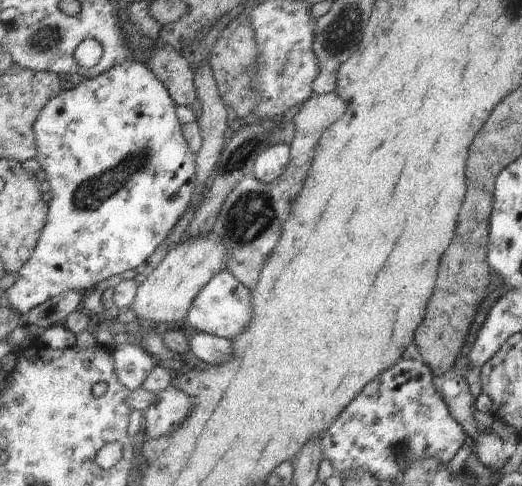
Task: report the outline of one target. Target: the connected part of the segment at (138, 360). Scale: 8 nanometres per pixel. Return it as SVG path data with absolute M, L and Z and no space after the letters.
M115 344L112 350L118 380L130 391L141 388L158 361L145 351L143 345Z

